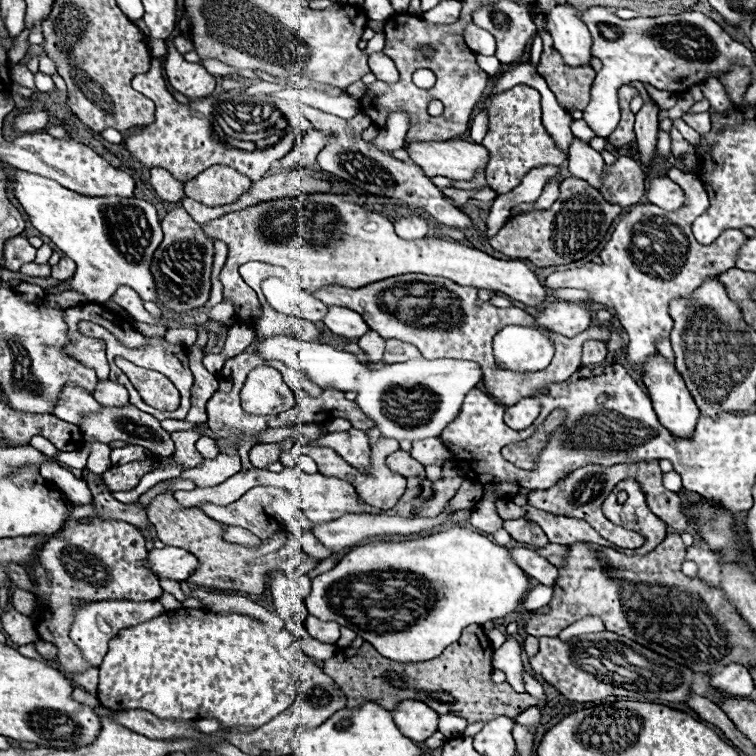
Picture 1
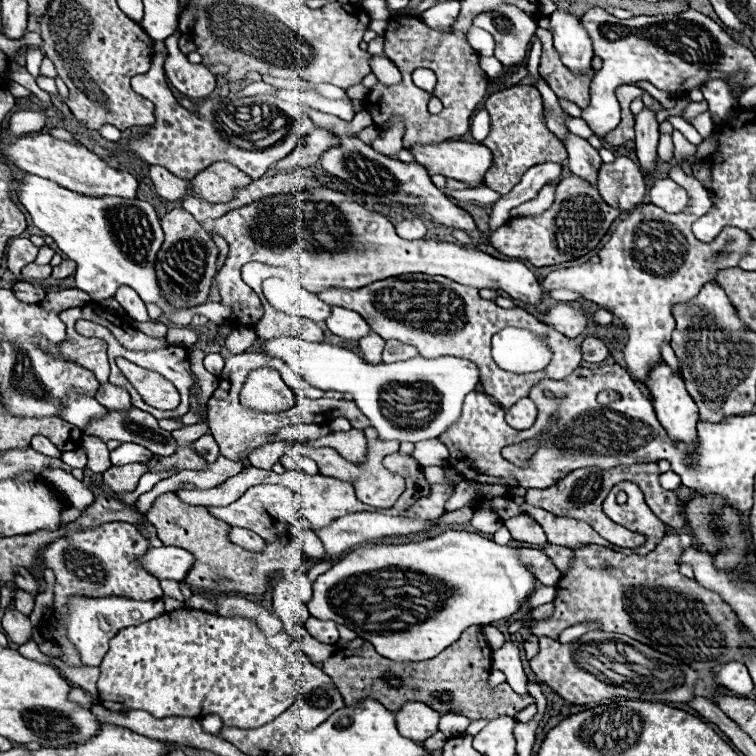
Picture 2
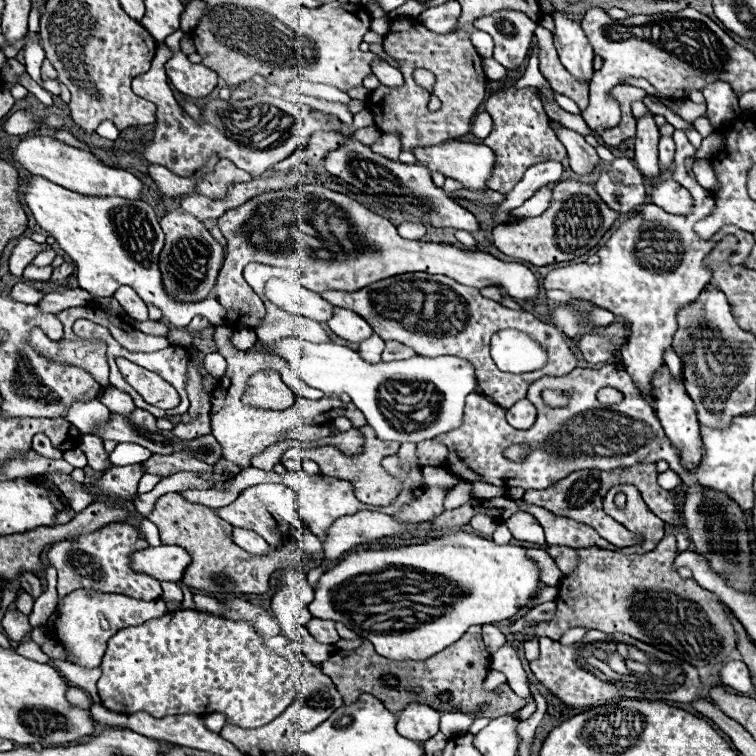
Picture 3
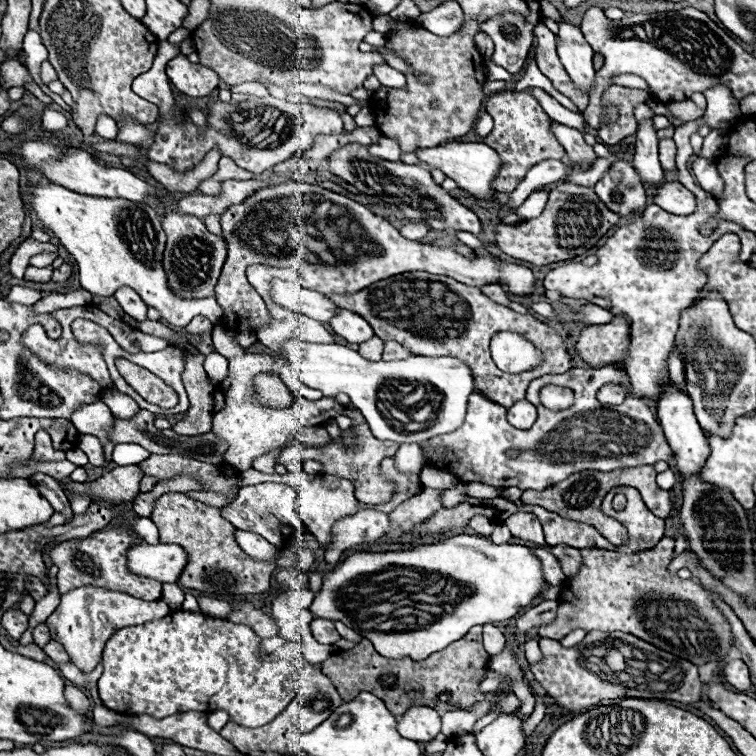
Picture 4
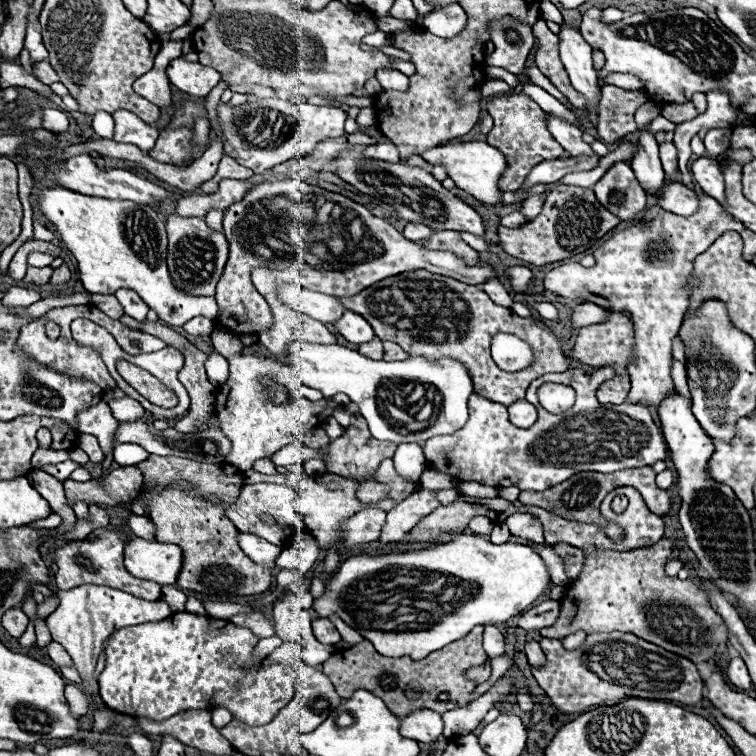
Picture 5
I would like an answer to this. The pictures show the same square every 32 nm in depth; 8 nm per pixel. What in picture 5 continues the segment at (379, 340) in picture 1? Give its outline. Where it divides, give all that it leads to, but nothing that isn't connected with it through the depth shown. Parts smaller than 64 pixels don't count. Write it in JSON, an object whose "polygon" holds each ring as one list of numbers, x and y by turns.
{"polygon":[[372,338,370,342,360,344,360,350,358,352,362,356,372,358,372,360,382,360,382,340,380,338]]}

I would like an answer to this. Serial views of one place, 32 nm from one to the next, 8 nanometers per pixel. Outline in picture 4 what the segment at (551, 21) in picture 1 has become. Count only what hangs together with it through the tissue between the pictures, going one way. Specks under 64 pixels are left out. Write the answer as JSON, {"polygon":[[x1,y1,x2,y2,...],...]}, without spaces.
{"polygon":[[560,18,558,32,556,32,556,46,558,46,558,56,566,72,574,80,574,84,590,92,592,82,594,82,594,68,592,68,594,50,584,40,580,26,570,24,564,18]]}

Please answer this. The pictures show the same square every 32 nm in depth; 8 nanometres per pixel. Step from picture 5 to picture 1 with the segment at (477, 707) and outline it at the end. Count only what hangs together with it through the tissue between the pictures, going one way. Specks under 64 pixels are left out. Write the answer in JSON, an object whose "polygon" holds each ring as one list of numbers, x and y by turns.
{"polygon":[[446,714,438,718,438,732,442,732,446,738,456,738,464,732,466,728,466,720,458,718,454,714]]}

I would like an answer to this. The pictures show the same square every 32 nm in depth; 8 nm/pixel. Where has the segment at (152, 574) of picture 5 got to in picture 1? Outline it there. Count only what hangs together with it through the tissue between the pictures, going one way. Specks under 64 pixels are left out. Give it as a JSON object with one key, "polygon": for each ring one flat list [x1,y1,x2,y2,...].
{"polygon":[[166,546,162,550,150,550,148,552,148,566,152,572,156,572,158,578,172,578,172,580,188,580,192,572,198,568,198,560,194,554,176,548]]}

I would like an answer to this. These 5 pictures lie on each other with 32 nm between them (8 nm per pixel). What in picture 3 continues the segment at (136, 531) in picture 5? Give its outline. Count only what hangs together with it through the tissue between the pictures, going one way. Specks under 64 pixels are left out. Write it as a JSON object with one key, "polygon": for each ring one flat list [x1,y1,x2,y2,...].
{"polygon":[[147,518,141,519,137,525,137,530,146,539,150,546,160,546,162,545,158,528,150,522]]}

